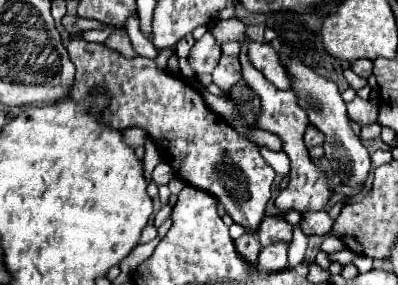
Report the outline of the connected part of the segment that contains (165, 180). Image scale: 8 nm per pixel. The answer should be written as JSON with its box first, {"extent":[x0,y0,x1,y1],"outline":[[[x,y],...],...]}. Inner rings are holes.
{"extent":[151,162,174,185],"outline":[[[166,162],[159,163],[151,174],[152,180],[157,185],[167,185],[174,177],[170,164]]]}

